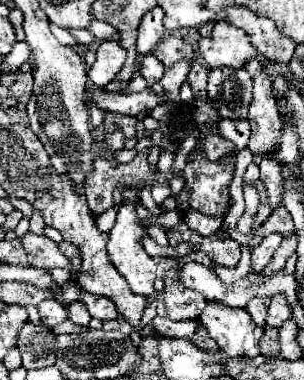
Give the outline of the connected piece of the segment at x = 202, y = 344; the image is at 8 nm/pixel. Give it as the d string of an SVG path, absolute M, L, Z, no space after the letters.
M199 322L199 326L197 326L197 332L195 332L197 336L193 336L193 344L197 346L197 348L201 348L201 350L205 350L205 352L217 352L217 348L219 346L215 346L215 340L207 334L207 330L203 328L203 324Z

